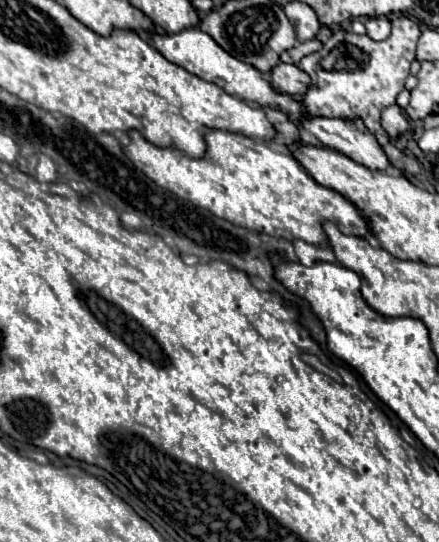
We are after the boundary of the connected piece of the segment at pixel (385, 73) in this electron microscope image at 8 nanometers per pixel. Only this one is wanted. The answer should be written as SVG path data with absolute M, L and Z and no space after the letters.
M408 16L394 18L392 34L382 42L344 28L334 28L322 50L308 54L298 64L312 78L304 96L306 110L310 114L322 114L324 118L362 118L366 130L370 130L382 146L388 144L390 140L380 126L380 114L386 106L394 104L396 96L404 90L404 80L410 76L410 64L416 58L418 38L420 26Z

